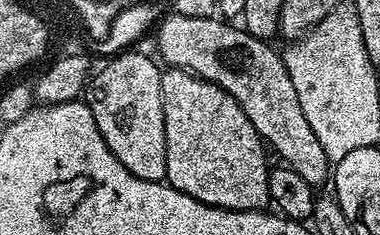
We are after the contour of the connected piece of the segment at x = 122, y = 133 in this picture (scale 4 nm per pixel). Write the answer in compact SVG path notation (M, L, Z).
M132 48L114 55L106 69L90 76L85 87L85 101L93 112L93 120L97 120L97 128L109 152L113 152L113 156L133 172L133 176L162 182L167 177L165 112L161 96L163 75L160 63L154 57L151 59L137 51Z

